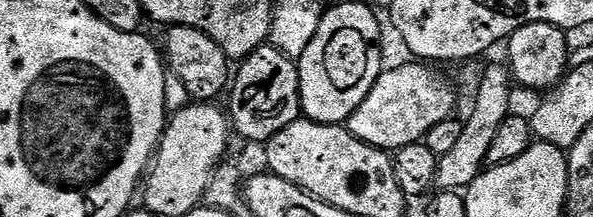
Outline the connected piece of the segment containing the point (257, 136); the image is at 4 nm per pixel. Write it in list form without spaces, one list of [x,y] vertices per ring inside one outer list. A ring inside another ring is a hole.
[[[265,46],[254,50],[235,69],[234,79],[230,84],[230,96],[232,92],[232,108],[230,107],[230,124],[241,136],[241,141],[263,141],[267,142],[278,134],[278,130],[286,130],[296,120],[301,119],[302,111],[300,105],[300,82],[297,61],[289,58],[280,48]]]

